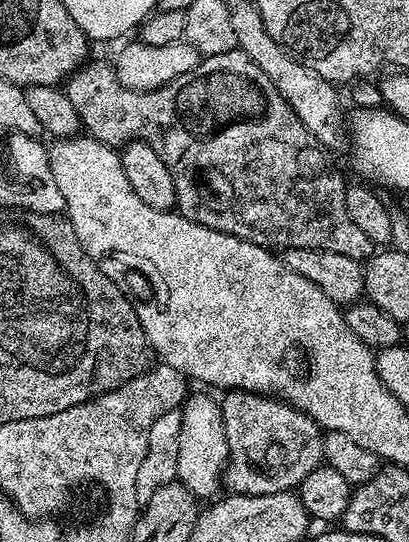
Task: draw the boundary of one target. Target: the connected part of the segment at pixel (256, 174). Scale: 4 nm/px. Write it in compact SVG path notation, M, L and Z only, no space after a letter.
M237 50L226 54L205 56L194 70L183 72L181 76L174 78L168 84L163 84L162 87L149 92L123 88L116 81L116 69L111 63L103 64L100 60L94 60L81 64L63 85L62 90L68 95L70 106L74 106L87 135L93 136L95 140L113 146L124 146L129 141L149 144L157 152L159 158L162 158L162 162L170 172L170 177L174 180L175 211L179 212L181 216L187 220L198 222L210 230L218 230L222 234L242 238L251 244L275 246L280 250L286 248L334 250L334 254L346 254L346 258L354 258L361 262L367 261L368 257L372 255L374 245L366 234L354 226L353 219L350 218L349 211L346 210L346 194L344 192L346 181L344 182L343 178L332 169L332 164L328 161L329 153L324 145L316 141L314 134L310 134L310 130L306 130L306 126L302 126L302 122L296 117L294 110L290 110L290 106L282 98L282 94L278 94L274 82L270 82L270 78L266 78L266 74L262 74L262 70L258 70L258 66L245 52Z

